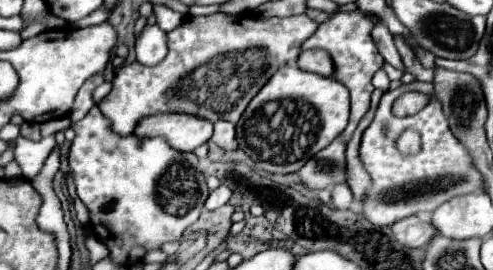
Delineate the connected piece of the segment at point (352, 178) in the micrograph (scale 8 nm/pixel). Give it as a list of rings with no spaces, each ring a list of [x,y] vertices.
[[[375,90],[373,96],[371,96],[371,108],[369,112],[361,118],[357,130],[353,132],[351,140],[347,142],[347,150],[345,150],[345,158],[347,158],[347,168],[345,168],[345,174],[347,174],[347,184],[355,196],[355,202],[363,202],[363,194],[367,192],[367,188],[371,186],[371,178],[367,176],[361,160],[359,160],[359,142],[361,142],[361,134],[363,130],[371,124],[373,116],[375,116],[375,110],[377,110],[377,104],[381,100],[381,90]]]

